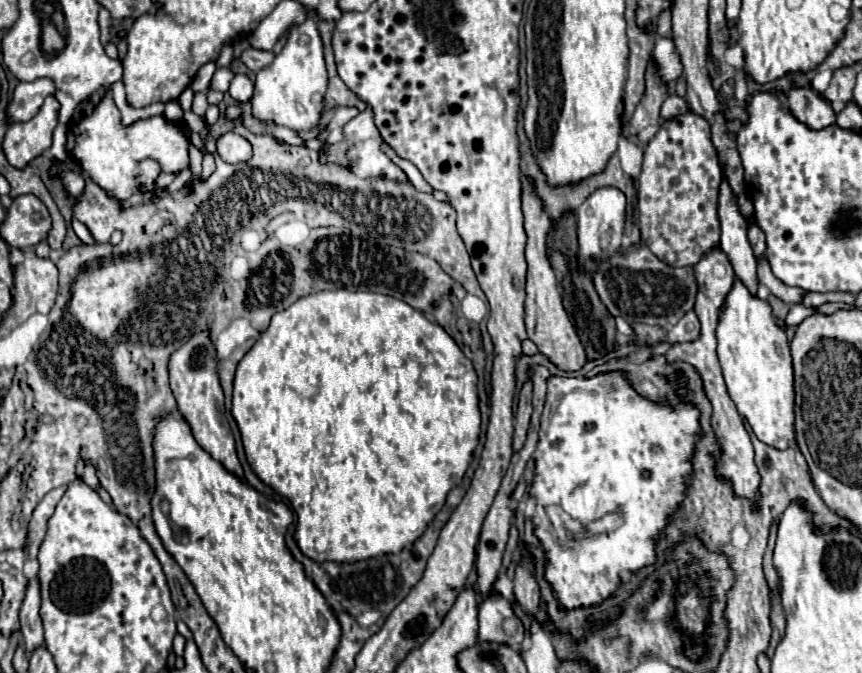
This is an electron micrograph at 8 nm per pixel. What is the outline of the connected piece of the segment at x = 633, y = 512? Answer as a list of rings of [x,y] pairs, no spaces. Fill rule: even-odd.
[[[620,370],[602,372],[592,378],[550,376],[546,386],[546,402],[540,414],[538,448],[534,456],[534,480],[530,484],[530,496],[536,500],[536,516],[532,520],[534,536],[540,540],[546,556],[544,580],[550,584],[558,606],[564,610],[600,606],[618,590],[622,570],[638,572],[656,562],[656,544],[664,536],[662,532],[672,514],[686,498],[686,482],[692,476],[692,458],[696,440],[700,438],[700,410],[692,402],[678,402],[674,406],[652,402],[640,396],[628,382],[626,372]],[[548,504],[560,504],[566,512],[578,516],[578,520],[594,520],[622,506],[626,520],[622,528],[594,540],[582,540],[574,552],[562,552],[550,536],[550,524],[538,522]]]

